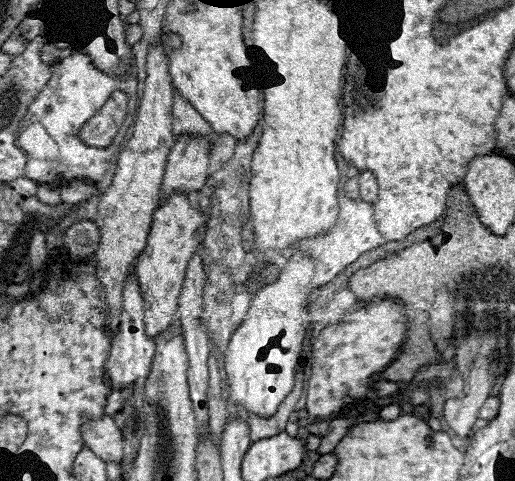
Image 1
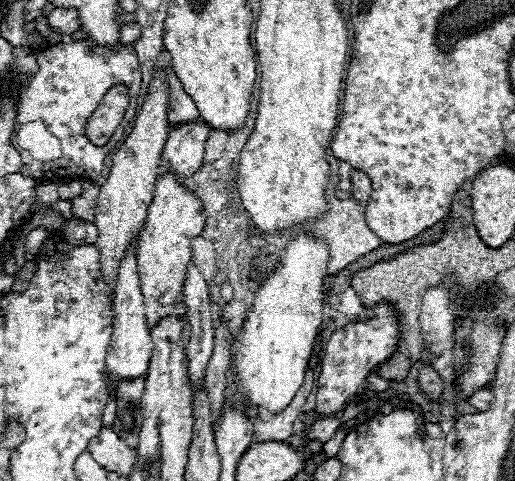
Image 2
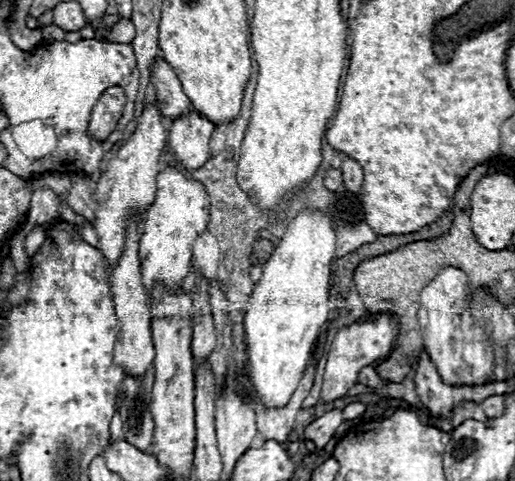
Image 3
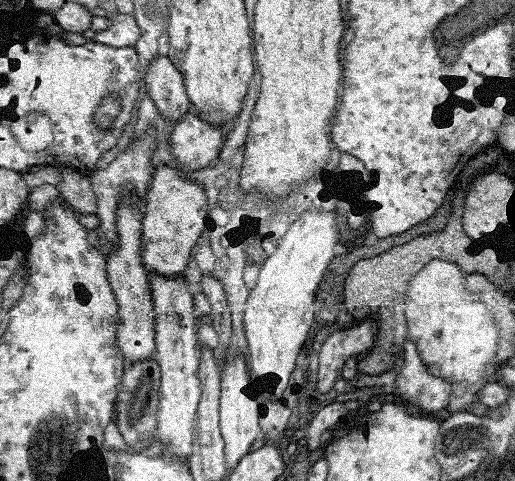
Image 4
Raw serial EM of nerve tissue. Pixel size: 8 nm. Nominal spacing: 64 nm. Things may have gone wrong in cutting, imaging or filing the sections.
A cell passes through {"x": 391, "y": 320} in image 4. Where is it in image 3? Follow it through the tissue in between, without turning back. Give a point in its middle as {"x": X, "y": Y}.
{"x": 396, "y": 279}

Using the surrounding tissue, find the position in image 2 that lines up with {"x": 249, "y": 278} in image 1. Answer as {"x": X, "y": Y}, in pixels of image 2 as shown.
{"x": 255, "y": 272}

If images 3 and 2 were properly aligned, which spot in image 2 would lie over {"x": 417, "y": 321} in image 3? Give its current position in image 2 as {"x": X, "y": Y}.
{"x": 414, "y": 324}

